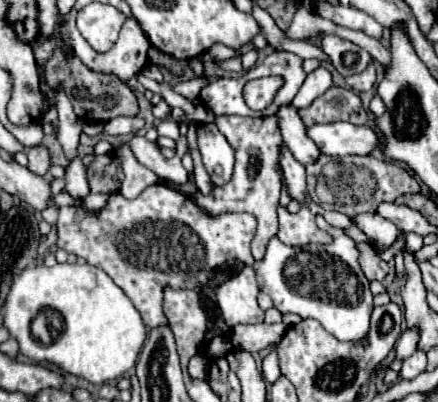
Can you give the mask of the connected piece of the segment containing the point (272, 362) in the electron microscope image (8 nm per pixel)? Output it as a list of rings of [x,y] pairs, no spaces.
[[[272,350],[272,352],[264,358],[264,362],[262,362],[262,376],[264,376],[264,380],[266,380],[268,384],[272,384],[272,382],[280,376],[278,356],[276,356],[276,352],[274,352],[274,350]]]

